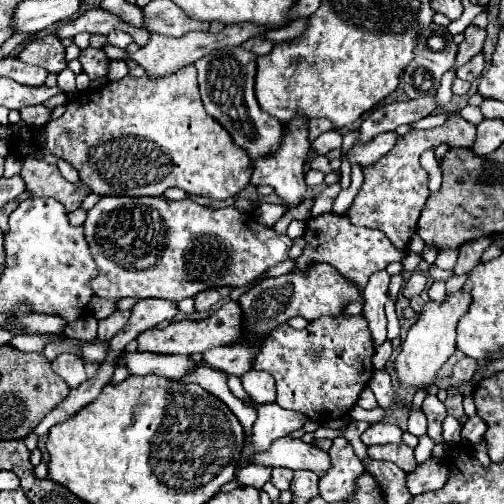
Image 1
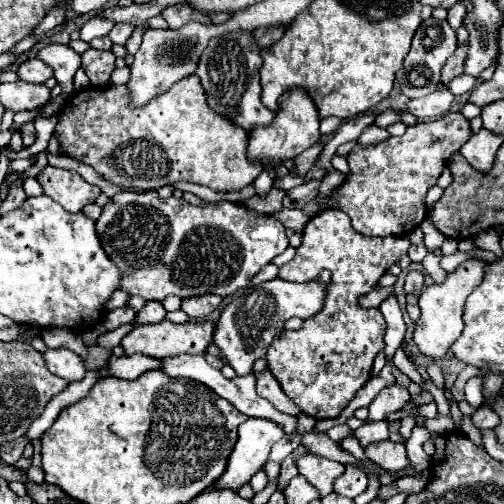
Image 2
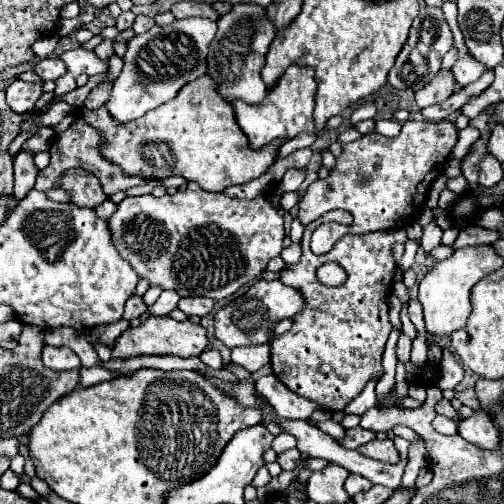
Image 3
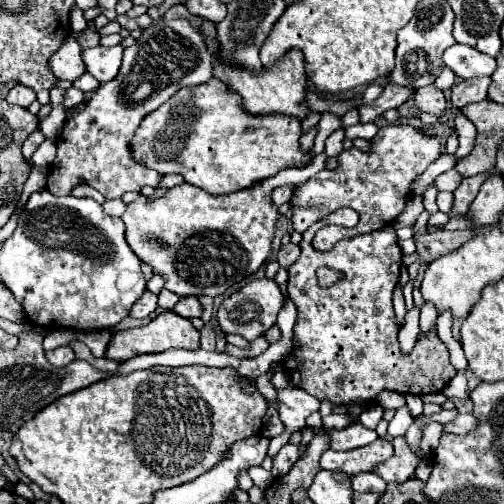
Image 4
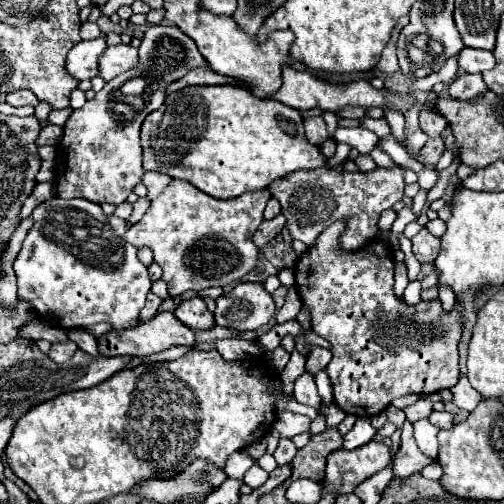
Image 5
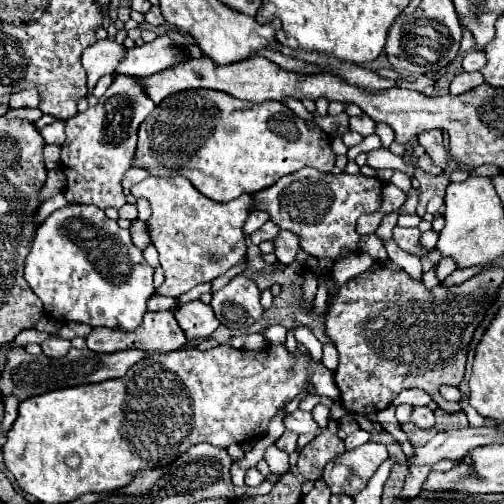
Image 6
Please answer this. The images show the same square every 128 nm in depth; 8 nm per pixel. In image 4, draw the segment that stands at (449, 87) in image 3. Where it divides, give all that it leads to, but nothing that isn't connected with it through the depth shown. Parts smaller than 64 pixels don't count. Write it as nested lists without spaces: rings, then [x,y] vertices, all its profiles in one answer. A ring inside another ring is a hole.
[[[434,84],[418,88],[414,94],[414,100],[416,100],[416,106],[420,108],[420,112],[430,112],[430,114],[442,116],[442,112],[446,110],[444,92],[440,88],[436,88]]]

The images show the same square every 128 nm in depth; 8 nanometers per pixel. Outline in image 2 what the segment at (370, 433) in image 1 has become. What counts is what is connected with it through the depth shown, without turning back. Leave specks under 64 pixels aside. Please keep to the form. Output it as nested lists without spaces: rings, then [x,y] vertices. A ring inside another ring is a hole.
[[[382,420],[382,422],[366,422],[366,424],[362,424],[360,428],[354,430],[354,436],[360,442],[360,446],[366,448],[368,444],[388,440],[390,438],[390,424],[386,420]]]

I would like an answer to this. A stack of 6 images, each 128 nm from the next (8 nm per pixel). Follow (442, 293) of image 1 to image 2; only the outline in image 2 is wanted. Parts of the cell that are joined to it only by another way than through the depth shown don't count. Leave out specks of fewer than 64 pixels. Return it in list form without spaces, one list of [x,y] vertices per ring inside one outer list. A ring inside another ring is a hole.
[[[436,250],[436,252],[428,252],[426,258],[422,260],[424,270],[430,274],[430,278],[432,278],[436,284],[442,284],[442,282],[446,280],[446,276],[448,276],[448,272],[442,270],[442,266],[440,266],[440,258],[442,258],[442,252]]]

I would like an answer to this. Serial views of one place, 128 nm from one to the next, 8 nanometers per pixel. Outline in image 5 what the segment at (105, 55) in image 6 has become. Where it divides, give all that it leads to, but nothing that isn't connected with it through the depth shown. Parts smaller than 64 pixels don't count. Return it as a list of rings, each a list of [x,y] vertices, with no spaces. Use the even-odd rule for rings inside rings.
[[[100,34],[96,40],[78,42],[66,56],[66,72],[76,80],[90,80],[96,76],[96,56],[104,52],[106,40]]]

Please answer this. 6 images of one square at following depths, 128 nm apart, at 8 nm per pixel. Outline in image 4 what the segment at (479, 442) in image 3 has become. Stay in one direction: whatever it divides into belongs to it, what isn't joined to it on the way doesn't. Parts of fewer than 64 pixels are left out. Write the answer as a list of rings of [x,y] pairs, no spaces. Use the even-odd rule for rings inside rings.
[[[458,414],[454,422],[444,426],[444,432],[452,432],[452,434],[468,434],[472,430],[478,428],[478,420],[474,414]]]

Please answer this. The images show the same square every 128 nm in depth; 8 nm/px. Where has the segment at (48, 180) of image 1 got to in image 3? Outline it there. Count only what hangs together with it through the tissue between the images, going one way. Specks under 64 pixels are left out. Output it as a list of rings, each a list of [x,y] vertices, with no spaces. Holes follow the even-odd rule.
[[[208,76],[188,82],[180,88],[176,98],[126,124],[116,122],[106,104],[96,110],[78,108],[78,118],[100,132],[102,156],[122,168],[124,174],[144,178],[184,176],[208,192],[222,192],[228,186],[246,184],[262,176],[274,162],[280,146],[272,144],[268,148],[250,150],[248,140],[244,140],[244,132],[240,132],[240,126],[236,124],[232,106],[224,104],[220,96],[216,96],[216,88],[212,88],[212,80],[208,80]],[[72,168],[70,172],[64,172],[58,180],[58,188],[70,194],[70,204],[76,204],[80,208],[96,208],[102,200],[106,200],[100,182],[96,182],[96,178],[84,170]]]

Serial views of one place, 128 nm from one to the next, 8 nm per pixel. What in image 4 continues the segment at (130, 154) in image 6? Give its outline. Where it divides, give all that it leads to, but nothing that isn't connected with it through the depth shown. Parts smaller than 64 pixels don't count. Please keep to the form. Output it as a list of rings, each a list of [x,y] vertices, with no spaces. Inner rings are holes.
[[[186,18],[156,20],[150,28],[142,30],[142,36],[124,50],[118,76],[102,84],[92,100],[64,124],[62,144],[56,144],[58,152],[48,174],[46,190],[54,196],[68,196],[80,180],[86,180],[86,184],[110,200],[130,190],[140,192],[144,186],[160,188],[162,174],[136,164],[130,156],[128,142],[146,114],[154,112],[180,88],[204,84],[212,76],[212,56],[206,44],[208,36],[216,36],[216,24],[208,20],[202,20],[200,30]],[[144,82],[152,86],[152,92],[142,98],[136,90]]]

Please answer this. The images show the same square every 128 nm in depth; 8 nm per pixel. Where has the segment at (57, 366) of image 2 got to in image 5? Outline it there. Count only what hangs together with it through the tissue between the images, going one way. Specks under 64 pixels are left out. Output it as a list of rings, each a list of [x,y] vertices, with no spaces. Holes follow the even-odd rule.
[[[64,342],[64,344],[52,344],[48,356],[56,362],[56,364],[62,364],[66,360],[72,358],[72,354],[78,350],[78,346],[74,342]]]

